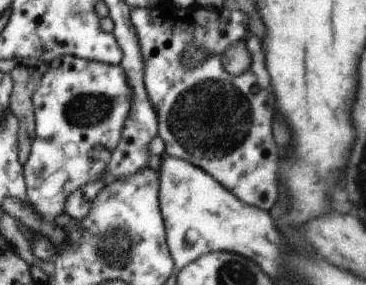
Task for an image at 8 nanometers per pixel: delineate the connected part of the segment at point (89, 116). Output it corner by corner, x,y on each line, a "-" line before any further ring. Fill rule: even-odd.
63,56
55,58
43,72
39,84
35,86
31,102
35,112
35,138
31,142
29,158
23,166
25,198
39,218
55,222
59,216
65,214
65,200
73,192
91,182
99,182
103,176
107,176
111,154
121,142
123,126
133,106
133,92
127,82
125,68
121,64
113,66
113,64
87,62
81,58

